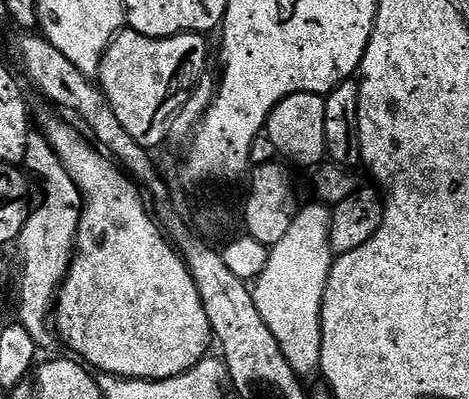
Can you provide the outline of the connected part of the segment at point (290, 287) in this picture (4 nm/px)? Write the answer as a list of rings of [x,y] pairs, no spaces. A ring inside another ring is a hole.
[[[319,202],[301,206],[294,225],[290,225],[290,233],[269,250],[266,269],[252,287],[262,321],[270,325],[270,333],[274,333],[286,361],[301,377],[315,372],[320,365],[322,297],[334,262],[330,245],[331,220],[331,210]]]

